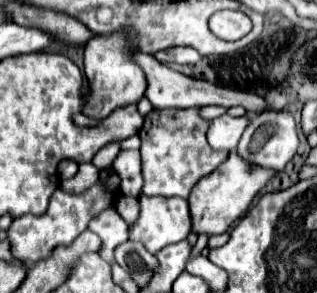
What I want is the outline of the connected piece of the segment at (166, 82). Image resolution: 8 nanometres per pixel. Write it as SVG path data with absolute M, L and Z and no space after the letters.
M136 54L136 62L144 68L144 74L148 76L148 88L146 88L146 98L152 102L156 110L162 108L192 108L192 106L208 106L208 104L218 104L218 106L244 106L246 110L252 112L262 112L264 110L264 98L258 94L248 94L232 88L222 88L216 84L210 84L206 80L194 80L190 76L184 76L164 64L160 64L154 56L150 54Z

